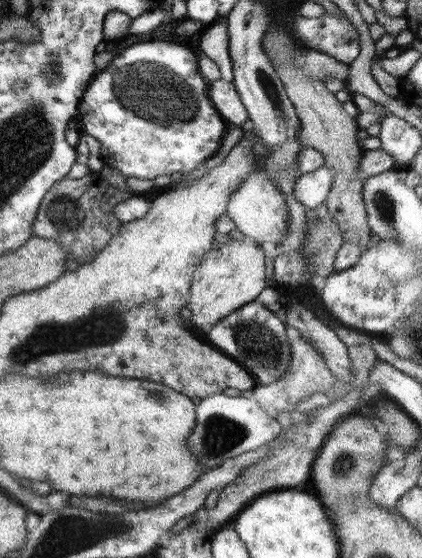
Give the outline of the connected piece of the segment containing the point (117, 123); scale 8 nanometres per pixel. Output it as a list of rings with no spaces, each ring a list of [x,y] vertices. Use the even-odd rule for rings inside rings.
[[[153,38],[148,42],[138,42],[138,44],[128,46],[128,48],[123,51],[115,51],[114,58],[109,65],[105,69],[99,70],[98,73],[93,76],[93,79],[84,91],[81,103],[78,105],[77,121],[82,134],[90,134],[90,136],[94,136],[94,138],[100,142],[100,154],[104,165],[118,169],[118,172],[120,172],[125,179],[135,177],[144,178],[144,180],[154,180],[154,178],[158,178],[158,176],[168,176],[175,172],[186,175],[215,154],[218,148],[220,148],[220,143],[224,139],[225,131],[228,130],[229,123],[216,110],[214,104],[212,104],[212,100],[210,100],[209,97],[208,81],[199,71],[197,59],[198,56],[192,52],[189,47]]]

